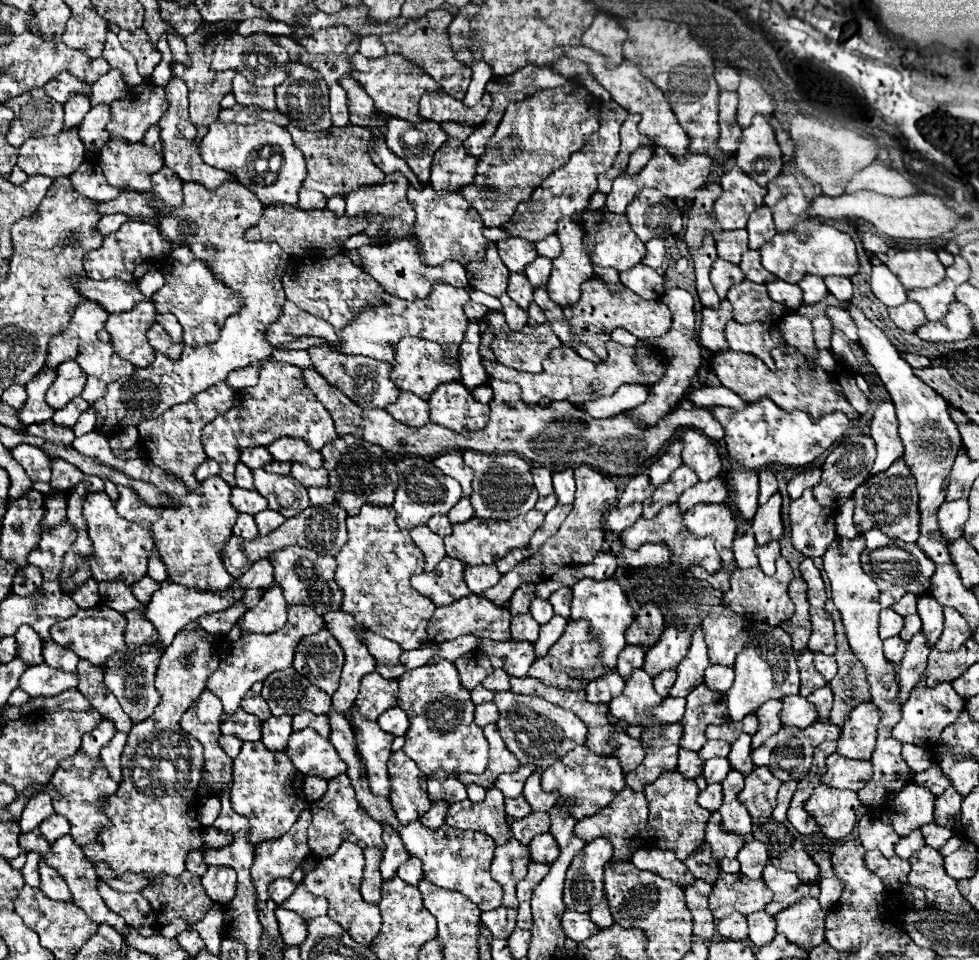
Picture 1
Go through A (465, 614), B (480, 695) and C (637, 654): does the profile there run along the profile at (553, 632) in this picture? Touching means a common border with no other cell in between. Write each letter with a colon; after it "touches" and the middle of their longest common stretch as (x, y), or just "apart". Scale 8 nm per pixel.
A: apart
B: apart
C: apart

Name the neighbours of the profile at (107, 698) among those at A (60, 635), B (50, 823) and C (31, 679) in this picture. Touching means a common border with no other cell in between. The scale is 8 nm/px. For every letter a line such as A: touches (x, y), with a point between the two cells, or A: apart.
A: touches (91, 662)
B: apart
C: touches (78, 679)

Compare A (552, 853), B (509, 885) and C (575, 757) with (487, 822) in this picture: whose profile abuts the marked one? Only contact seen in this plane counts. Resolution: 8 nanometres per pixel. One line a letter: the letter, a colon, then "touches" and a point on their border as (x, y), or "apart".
A: apart
B: touches (505, 842)
C: apart

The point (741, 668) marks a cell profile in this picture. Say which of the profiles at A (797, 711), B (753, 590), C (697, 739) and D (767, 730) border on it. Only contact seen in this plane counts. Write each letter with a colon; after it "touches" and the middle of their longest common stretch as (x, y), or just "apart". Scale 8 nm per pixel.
A: touches (789, 695)
B: touches (767, 623)
C: touches (727, 706)
D: touches (766, 701)

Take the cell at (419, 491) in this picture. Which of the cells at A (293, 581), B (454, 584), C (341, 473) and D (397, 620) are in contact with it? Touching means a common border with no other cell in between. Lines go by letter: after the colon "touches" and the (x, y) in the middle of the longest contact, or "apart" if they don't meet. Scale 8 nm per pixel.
A: apart
B: apart
C: touches (397, 482)
D: touches (395, 520)

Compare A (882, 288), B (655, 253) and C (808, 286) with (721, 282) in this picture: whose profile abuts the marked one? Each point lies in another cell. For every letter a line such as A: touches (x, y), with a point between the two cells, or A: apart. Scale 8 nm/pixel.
A: apart
B: apart
C: apart

